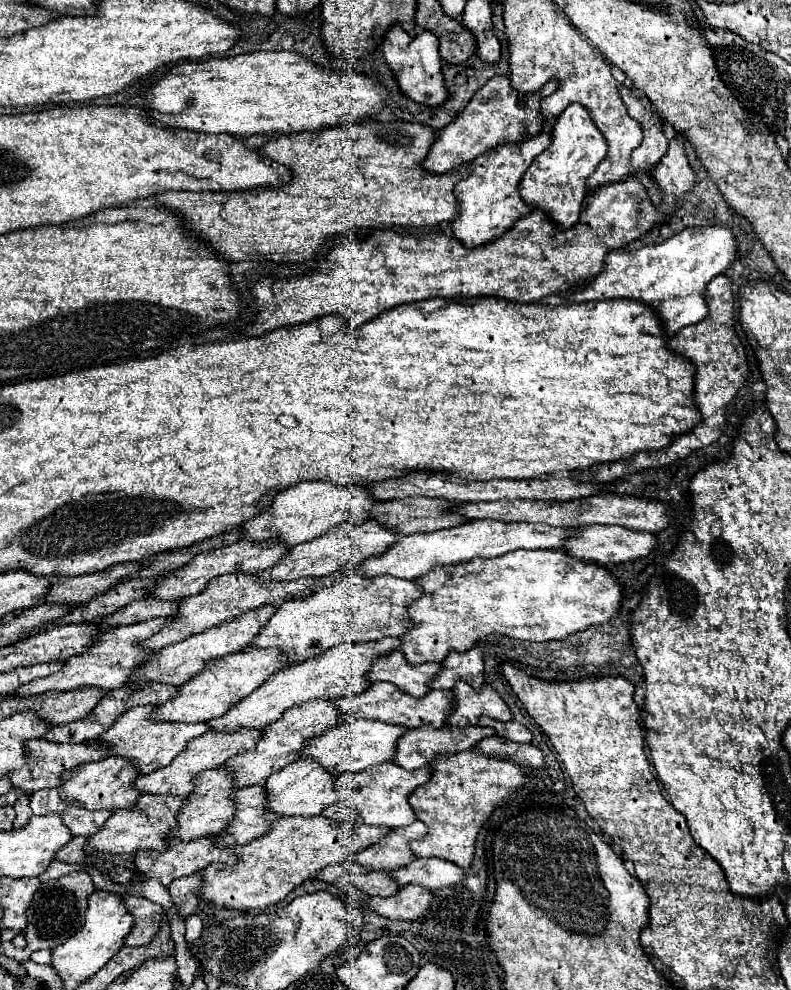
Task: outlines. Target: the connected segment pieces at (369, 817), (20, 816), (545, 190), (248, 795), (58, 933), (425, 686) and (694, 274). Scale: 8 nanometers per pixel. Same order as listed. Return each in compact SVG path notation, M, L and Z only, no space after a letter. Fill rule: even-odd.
M384 762L376 768L368 768L356 774L340 774L336 780L336 788L344 804L354 806L360 812L364 824L382 824L382 826L410 826L416 822L416 812L410 808L408 796L418 786L426 784L432 776L432 766L424 766L418 770L404 770L394 762Z
M22 796L22 798L18 798L18 800L16 800L16 804L14 804L14 808L16 808L14 830L18 830L18 828L22 828L24 824L28 824L28 820L32 818L32 810L30 810L28 802L30 802L30 798L28 798L28 796Z
M578 102L570 104L556 120L552 130L552 144L534 158L528 172L522 178L522 198L546 210L554 222L562 228L570 228L578 222L582 202L586 198L586 180L606 158L608 144L600 128L594 124L590 110L582 108Z
M248 786L242 788L236 796L236 816L230 822L230 826L224 830L226 836L222 836L222 844L246 844L248 840L254 840L258 836L264 836L274 820L282 816L274 816L274 812L266 812L266 786Z
M86 870L70 872L58 880L48 880L40 886L36 892L30 910L28 910L28 926L26 926L26 942L28 946L24 950L20 948L6 948L2 950L4 956L14 958L18 962L24 962L30 958L32 952L38 952L42 948L56 948L58 944L66 942L78 928L84 924L84 912L86 912L86 898L94 892L94 882Z
M394 650L390 656L380 658L374 662L370 670L370 680L386 680L396 684L400 690L404 690L410 696L426 696L430 692L430 680L442 670L440 662L426 662L426 664L406 664L406 658L400 650Z
M714 224L710 228L686 228L662 244L646 246L640 250L626 252L610 252L606 256L606 264L602 272L594 278L594 282L578 294L568 296L570 302L586 302L586 300L610 300L610 298L634 298L650 304L658 316L662 318L666 332L672 336L680 328L698 324L708 316L706 304L706 284L714 280L714 276L722 274L738 254L738 242L734 240L734 232L730 228L722 228L722 224Z

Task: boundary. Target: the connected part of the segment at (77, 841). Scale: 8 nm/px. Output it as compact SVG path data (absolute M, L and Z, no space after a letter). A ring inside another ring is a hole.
M76 836L76 838L72 838L72 842L70 842L64 850L60 850L60 852L56 854L56 860L64 860L64 862L86 862L86 860L88 860L88 856L86 856L86 852L84 852L86 842L88 842L86 836Z

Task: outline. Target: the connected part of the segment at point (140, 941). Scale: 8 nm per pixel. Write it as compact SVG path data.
M128 896L126 904L128 904L130 912L134 914L134 928L126 936L126 946L138 948L138 946L150 944L150 940L154 938L154 934L158 932L158 928L162 926L162 920L164 920L162 906L150 902L146 898L140 898L140 896Z

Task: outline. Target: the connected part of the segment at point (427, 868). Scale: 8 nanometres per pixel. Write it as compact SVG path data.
M416 858L412 864L398 868L394 872L394 880L398 880L400 886L418 884L430 890L460 884L464 876L464 868L442 858Z

